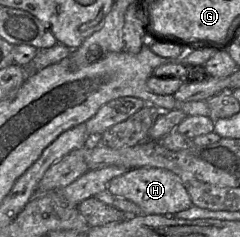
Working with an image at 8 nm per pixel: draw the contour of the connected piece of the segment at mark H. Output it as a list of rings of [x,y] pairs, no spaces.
[[[153,167],[132,168],[113,178],[107,188],[111,194],[127,199],[148,215],[171,215],[190,208],[193,204],[181,180],[172,172]]]

